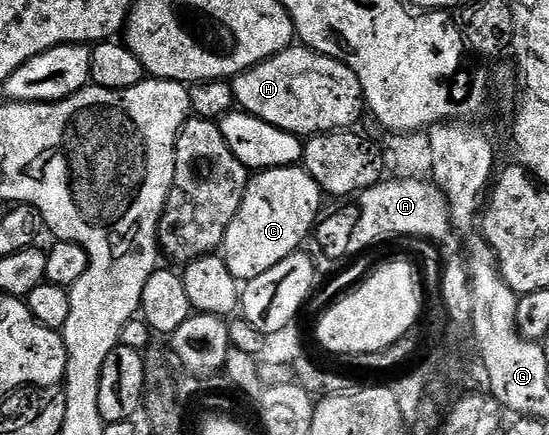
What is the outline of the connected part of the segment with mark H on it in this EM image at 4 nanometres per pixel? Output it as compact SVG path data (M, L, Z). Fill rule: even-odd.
M306 46L286 48L245 70L230 83L235 103L242 111L300 138L354 129L355 123L365 116L365 101L357 74L343 61L323 56Z

